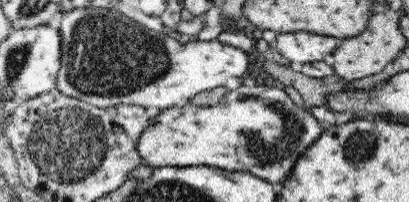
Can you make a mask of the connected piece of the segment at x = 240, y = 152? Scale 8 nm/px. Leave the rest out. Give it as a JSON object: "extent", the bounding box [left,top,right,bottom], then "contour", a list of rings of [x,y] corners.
{"extent":[134,85,323,184],"contour":[[[267,85],[240,86],[235,90],[229,90],[222,101],[213,107],[196,105],[189,101],[161,111],[153,117],[149,127],[141,131],[134,149],[137,150],[141,166],[207,166],[225,171],[243,171],[272,184],[283,183],[287,173],[295,165],[295,159],[315,139],[319,139],[321,133],[323,129],[319,121],[315,120],[305,107],[297,107],[284,90]]]}

